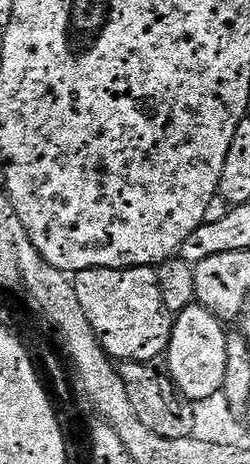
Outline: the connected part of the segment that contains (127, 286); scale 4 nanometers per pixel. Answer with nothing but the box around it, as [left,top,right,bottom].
[72,266,173,363]

